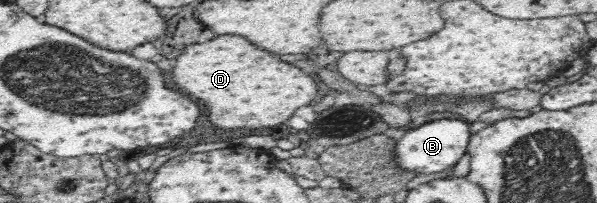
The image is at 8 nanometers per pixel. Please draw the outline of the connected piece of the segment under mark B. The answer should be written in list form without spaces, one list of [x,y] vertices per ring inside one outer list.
[[[442,118],[425,122],[416,128],[405,130],[392,149],[393,159],[402,173],[412,173],[415,176],[441,173],[456,166],[466,155],[471,136],[471,126],[459,118]]]

